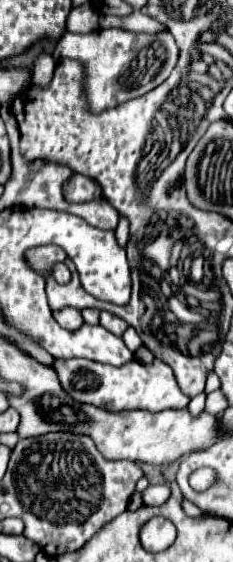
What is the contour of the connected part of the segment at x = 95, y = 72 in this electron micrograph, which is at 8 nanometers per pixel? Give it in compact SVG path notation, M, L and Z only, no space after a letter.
M96 30L87 34L66 32L54 48L54 58L76 58L86 66L86 92L92 112L118 106L160 86L176 66L178 46L174 36L164 30L156 34L128 30Z

